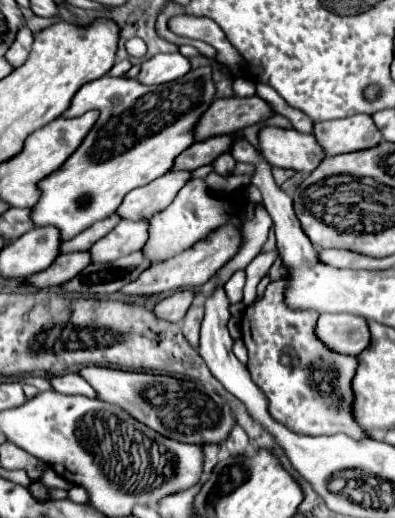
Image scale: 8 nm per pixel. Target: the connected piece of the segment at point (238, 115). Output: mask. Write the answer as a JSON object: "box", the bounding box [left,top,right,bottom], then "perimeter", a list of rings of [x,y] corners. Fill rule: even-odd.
{"box":[194,96,272,140],"perimeter":[[[258,96],[252,98],[220,98],[210,104],[210,108],[200,116],[198,124],[194,126],[194,138],[206,140],[220,134],[230,132],[218,132],[218,130],[242,130],[248,124],[260,122],[272,114],[270,106],[260,100]]]}

